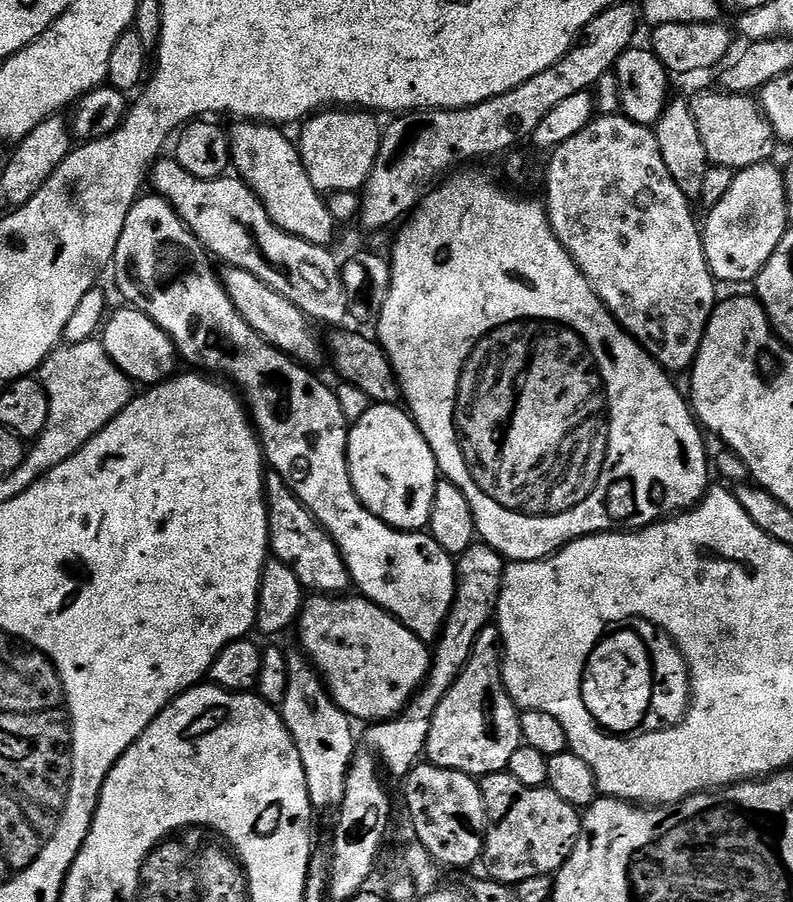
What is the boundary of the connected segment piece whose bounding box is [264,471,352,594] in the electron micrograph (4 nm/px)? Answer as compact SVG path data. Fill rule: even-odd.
M269 471L265 475L264 495L268 497L268 546L271 555L286 562L286 566L298 574L302 586L309 593L347 593L352 584L352 576L344 565L338 546L277 472Z

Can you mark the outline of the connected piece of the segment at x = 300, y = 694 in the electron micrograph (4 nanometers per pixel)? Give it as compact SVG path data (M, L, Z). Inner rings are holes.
M295 651L287 653L286 698L278 705L278 711L302 758L302 766L306 770L306 786L313 809L317 813L328 811L331 813L339 809L344 797L348 768L357 755L358 736L352 733L353 721L332 700L332 695L324 684L324 677L316 671L315 665L303 651Z

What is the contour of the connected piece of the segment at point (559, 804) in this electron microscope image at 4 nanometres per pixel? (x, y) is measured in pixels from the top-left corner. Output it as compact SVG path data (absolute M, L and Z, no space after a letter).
M497 774L479 781L484 796L486 827L482 865L500 884L515 886L522 878L552 876L570 858L580 837L581 813L570 802L562 802L550 787L527 788L514 777Z

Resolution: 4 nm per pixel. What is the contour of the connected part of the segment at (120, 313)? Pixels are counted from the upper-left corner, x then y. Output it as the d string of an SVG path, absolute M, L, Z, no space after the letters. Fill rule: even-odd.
M123 306L105 319L102 343L106 354L137 385L163 384L177 371L178 353L172 340L150 317L135 306ZM116 312L116 313L115 313ZM176 368L176 369L175 369Z

